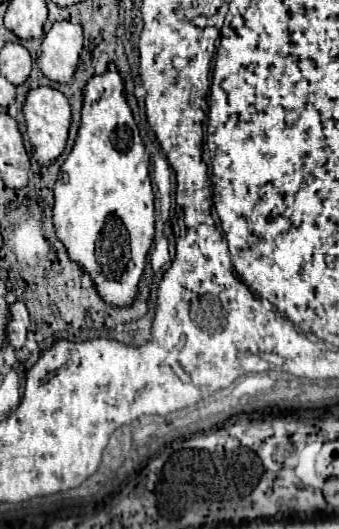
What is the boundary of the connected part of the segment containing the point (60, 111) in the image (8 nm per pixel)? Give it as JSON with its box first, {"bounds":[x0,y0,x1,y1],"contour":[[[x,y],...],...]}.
{"bounds":[23,86,71,164],"contour":[[[37,86],[29,90],[25,104],[23,104],[23,116],[27,122],[29,140],[33,144],[33,158],[39,164],[49,164],[55,158],[59,158],[65,148],[67,132],[71,124],[71,108],[69,108],[69,100],[65,98],[65,94],[51,86]]]}

